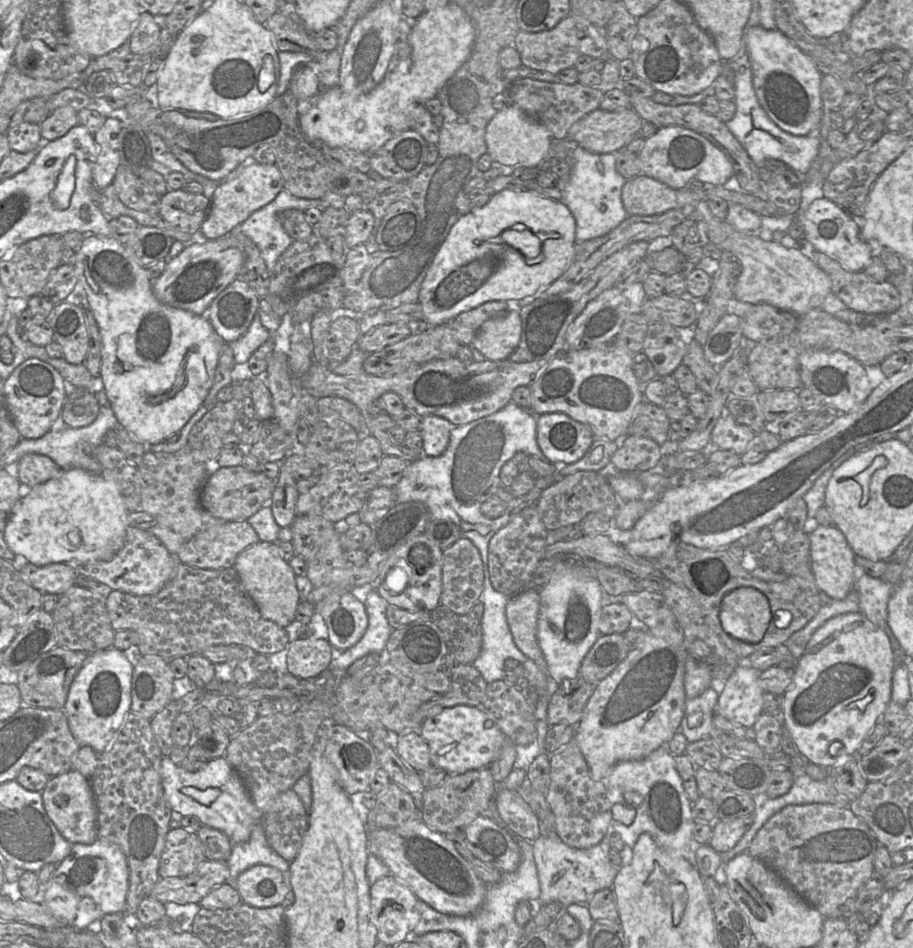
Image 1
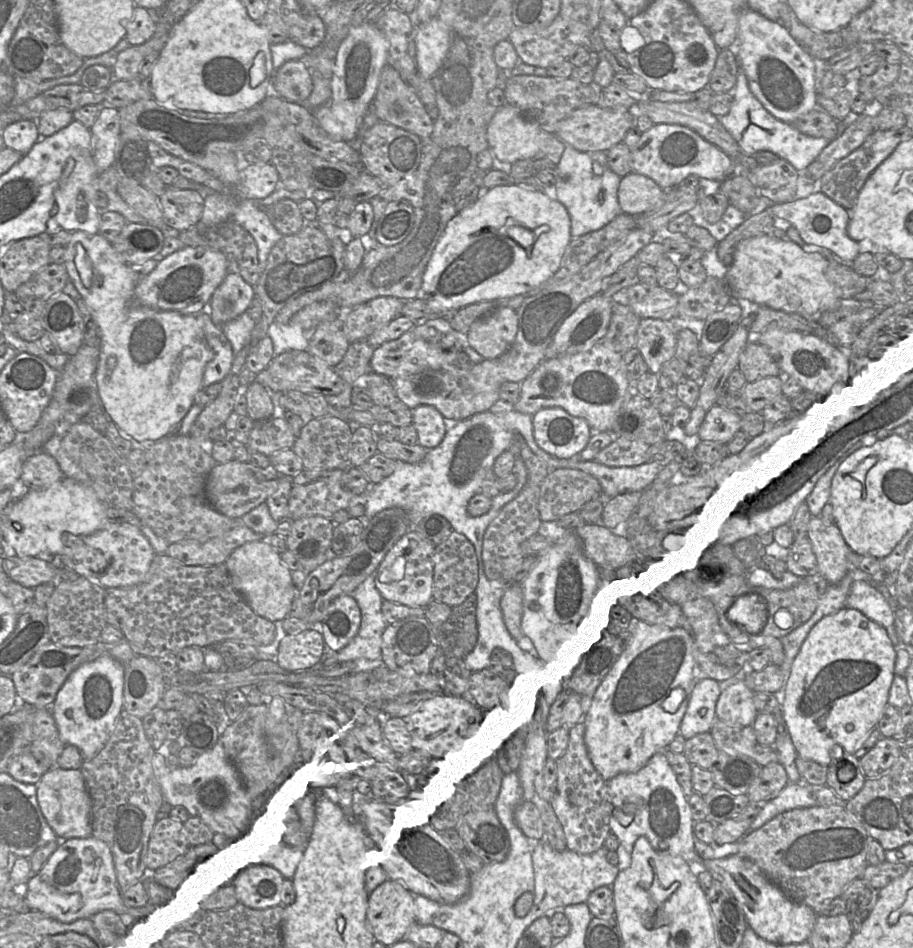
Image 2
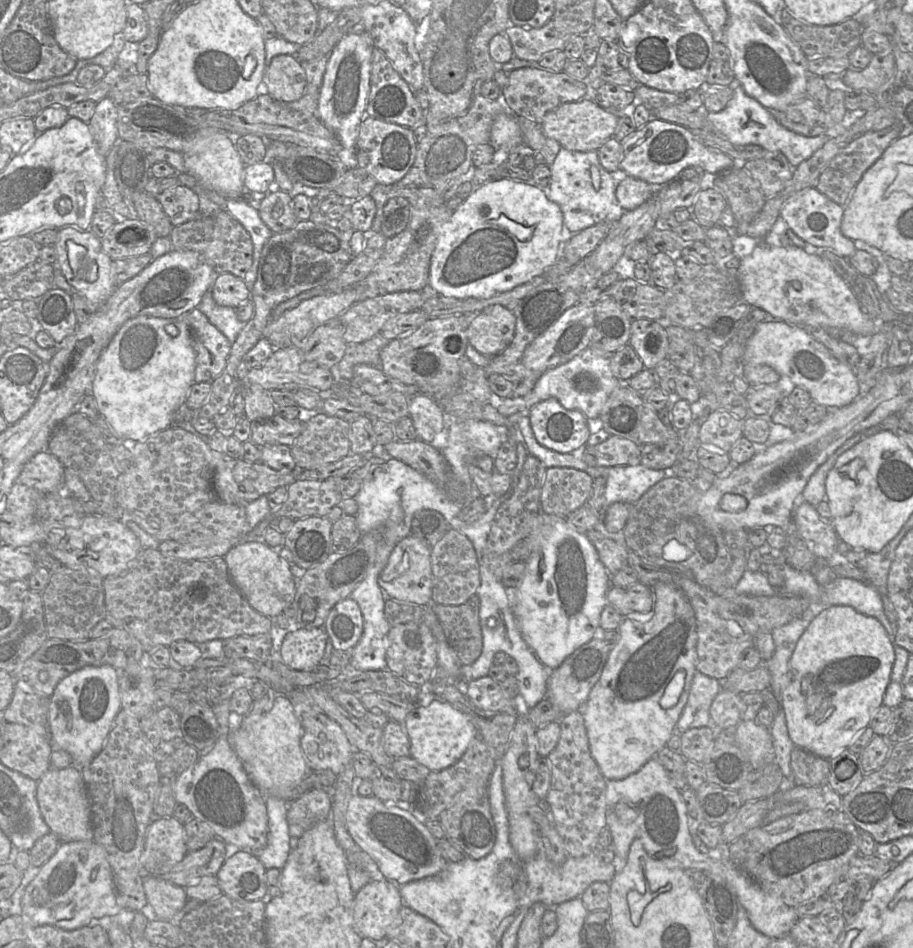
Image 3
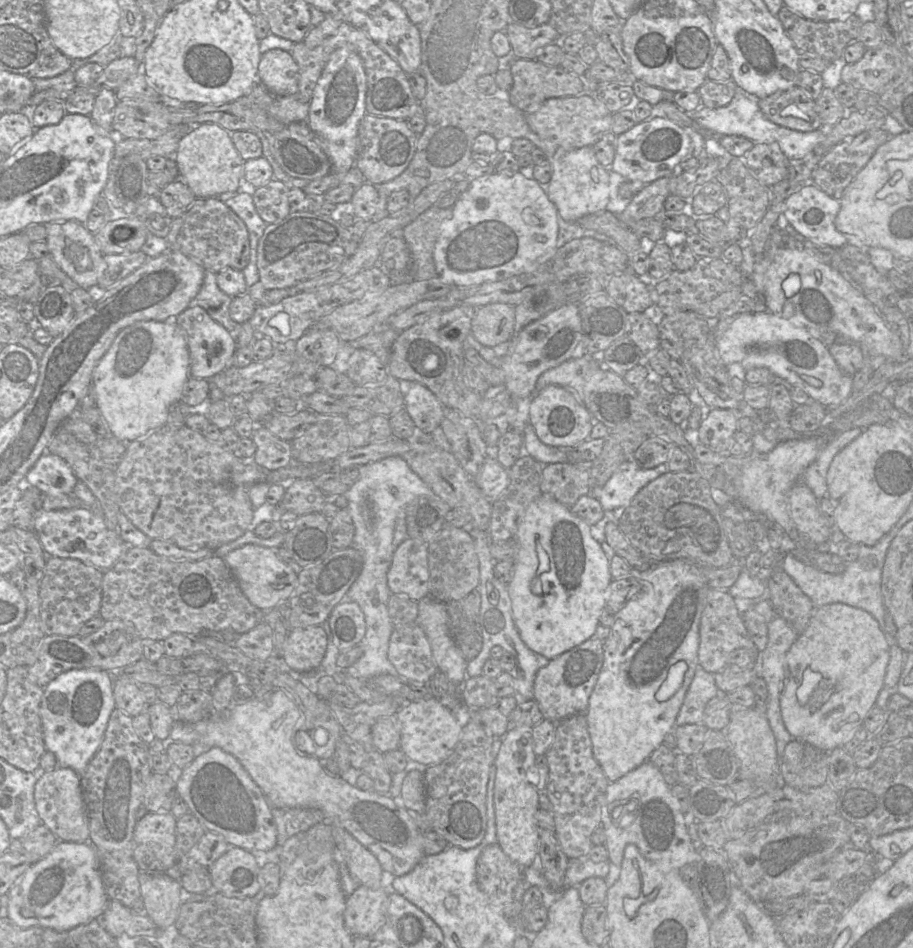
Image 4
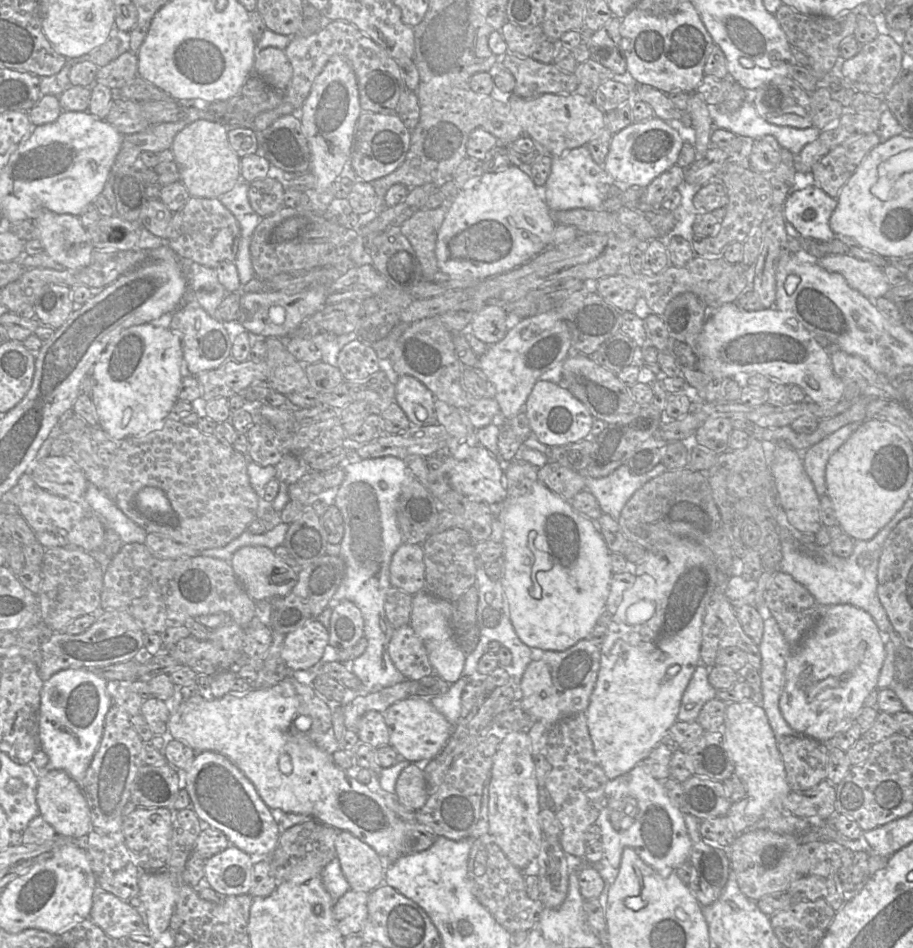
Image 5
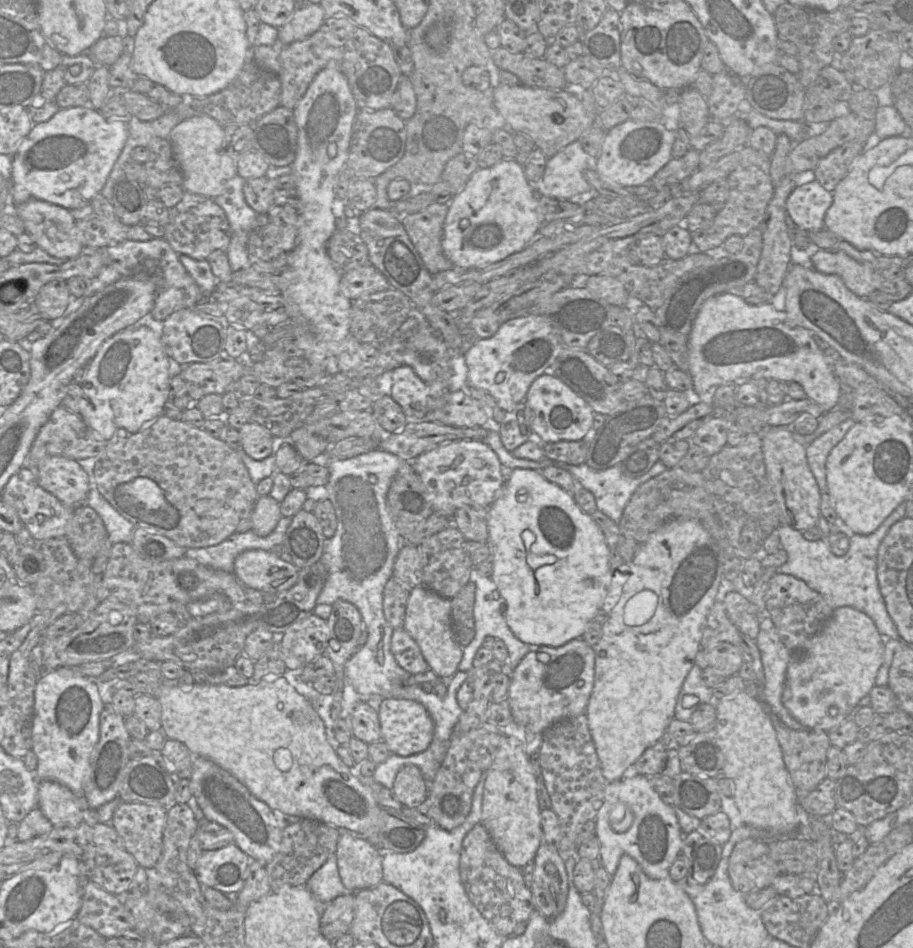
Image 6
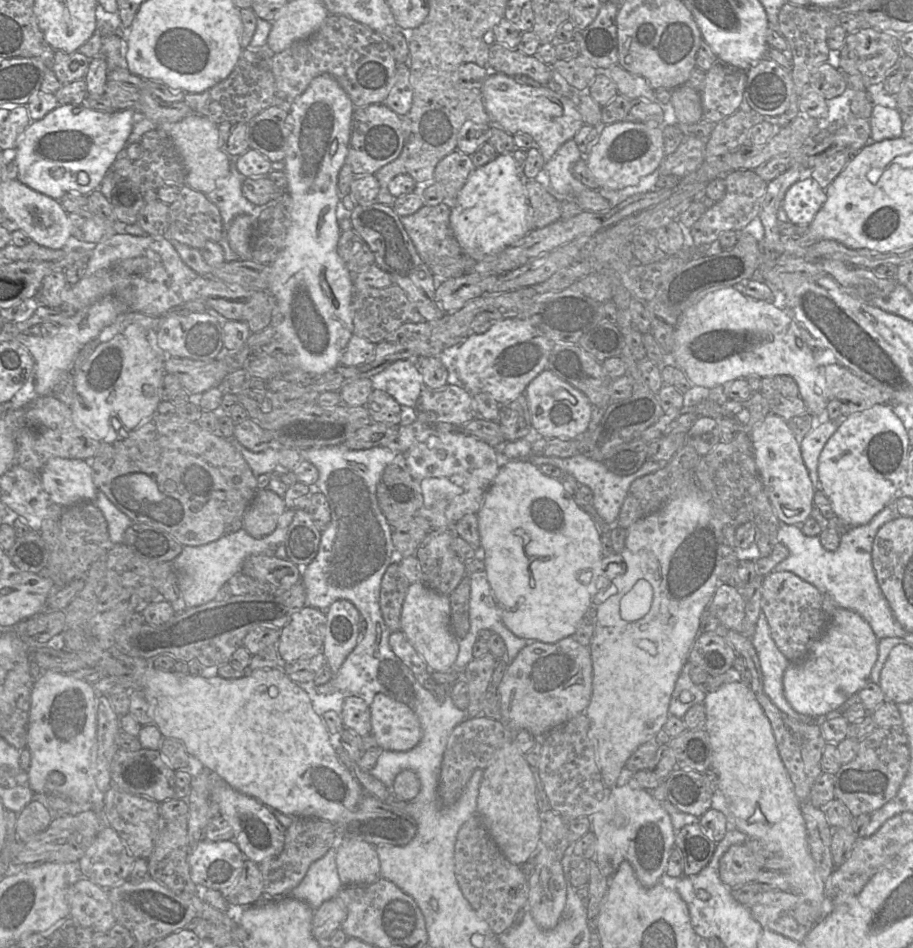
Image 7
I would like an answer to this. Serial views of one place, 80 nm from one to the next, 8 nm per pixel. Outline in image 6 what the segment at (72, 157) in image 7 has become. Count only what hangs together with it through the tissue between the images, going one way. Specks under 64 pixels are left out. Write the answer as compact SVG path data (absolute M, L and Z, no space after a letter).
M90 103L84 107L60 108L48 121L42 123L33 123L30 133L19 143L17 150L12 155L12 171L11 171L11 204L15 206L25 203L30 198L36 198L46 201L68 210L91 204L91 200L95 195L101 192L108 176L112 170L114 163L121 154L128 136L128 121L120 119L106 119L100 111L91 107Z

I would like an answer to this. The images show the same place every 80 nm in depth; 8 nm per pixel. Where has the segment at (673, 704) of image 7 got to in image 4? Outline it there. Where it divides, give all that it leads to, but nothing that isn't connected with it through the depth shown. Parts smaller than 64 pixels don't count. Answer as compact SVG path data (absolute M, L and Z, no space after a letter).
M699 664L686 692L676 718L675 726L703 724L703 713L707 703L721 692L716 686L714 674L705 671Z

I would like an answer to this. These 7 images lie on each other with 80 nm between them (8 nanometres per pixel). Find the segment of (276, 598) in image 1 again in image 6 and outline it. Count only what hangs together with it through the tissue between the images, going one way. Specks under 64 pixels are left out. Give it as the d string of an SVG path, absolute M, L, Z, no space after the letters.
M246 551L234 562L234 575L244 587L268 593L290 589L296 584L298 573L298 567L282 561L270 551Z

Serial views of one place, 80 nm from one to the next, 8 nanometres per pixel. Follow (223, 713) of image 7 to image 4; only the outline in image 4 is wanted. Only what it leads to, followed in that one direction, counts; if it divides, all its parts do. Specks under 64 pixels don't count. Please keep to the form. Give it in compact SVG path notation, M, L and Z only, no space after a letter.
M273 689L263 697L254 696L240 704L234 704L224 717L211 716L196 723L176 720L170 732L173 743L218 747L234 756L251 779L261 789L274 808L314 808L320 810L329 825L338 825L348 831L379 861L383 871L395 877L411 872L424 857L422 834L406 808L397 806L389 795L363 791L349 784L342 777L329 775L321 761L313 756L300 755L294 745L294 734L307 731L305 719L293 700L281 689Z

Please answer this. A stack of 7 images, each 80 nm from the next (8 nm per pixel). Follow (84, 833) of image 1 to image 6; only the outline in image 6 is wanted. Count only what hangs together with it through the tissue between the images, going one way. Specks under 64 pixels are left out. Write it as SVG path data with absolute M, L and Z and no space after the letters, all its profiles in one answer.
M42 780L38 788L38 807L54 827L77 827L86 820L87 802L84 796L74 794L69 788L54 780Z

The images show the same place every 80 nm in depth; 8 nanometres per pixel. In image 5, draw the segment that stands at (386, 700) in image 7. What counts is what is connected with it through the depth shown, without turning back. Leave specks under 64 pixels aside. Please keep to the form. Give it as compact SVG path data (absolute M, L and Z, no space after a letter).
M405 699L389 706L383 713L389 730L389 743L401 759L410 762L433 759L445 746L453 726L429 702L423 699Z

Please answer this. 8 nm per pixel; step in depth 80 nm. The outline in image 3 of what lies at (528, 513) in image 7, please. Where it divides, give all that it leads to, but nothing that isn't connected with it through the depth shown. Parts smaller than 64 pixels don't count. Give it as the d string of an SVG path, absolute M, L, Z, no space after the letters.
M540 509L537 526L524 540L528 540L530 556L521 583L511 591L512 612L525 643L548 670L554 670L575 650L599 634L601 612L608 604L611 576L587 535L575 530L566 519L546 515Z

